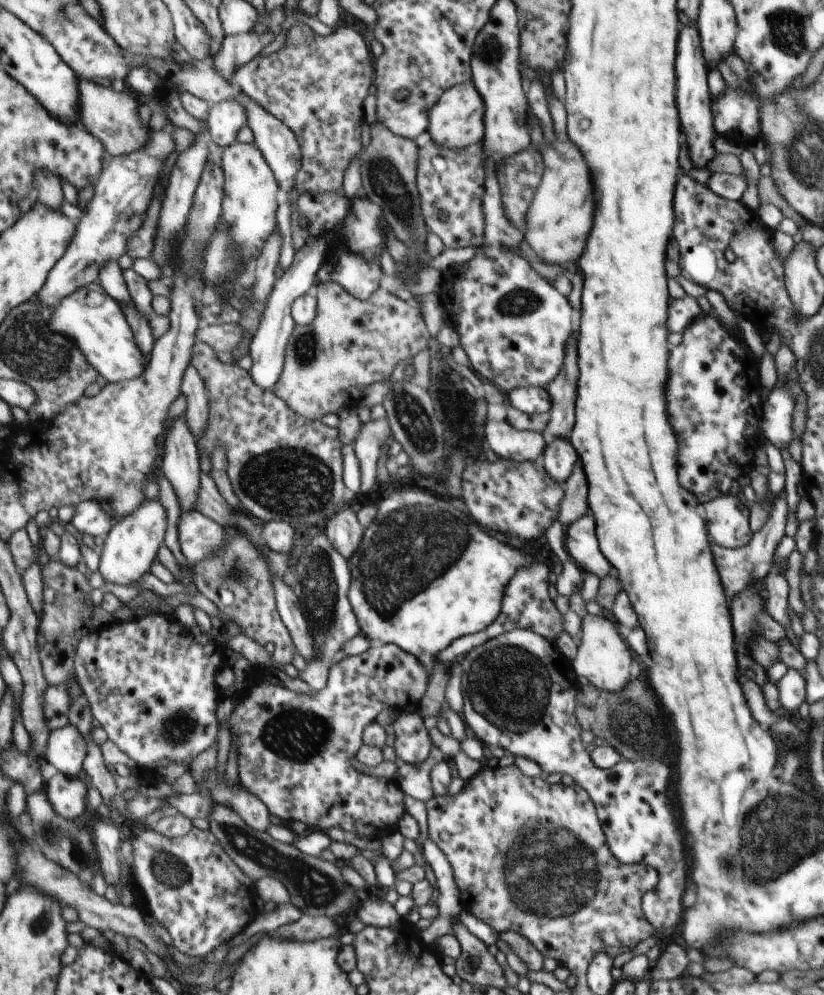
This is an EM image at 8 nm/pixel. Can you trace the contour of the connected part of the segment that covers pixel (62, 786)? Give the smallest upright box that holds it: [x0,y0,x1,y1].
[47,772,88,820]

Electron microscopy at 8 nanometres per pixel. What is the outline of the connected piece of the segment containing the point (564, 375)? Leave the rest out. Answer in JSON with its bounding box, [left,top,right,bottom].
[541,338,577,440]

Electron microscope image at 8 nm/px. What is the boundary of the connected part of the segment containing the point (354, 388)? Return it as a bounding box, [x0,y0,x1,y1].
[273,282,430,422]

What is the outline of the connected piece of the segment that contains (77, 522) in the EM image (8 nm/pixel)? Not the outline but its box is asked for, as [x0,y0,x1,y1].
[70,500,113,536]

